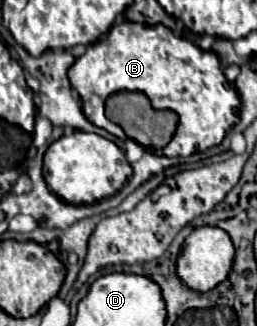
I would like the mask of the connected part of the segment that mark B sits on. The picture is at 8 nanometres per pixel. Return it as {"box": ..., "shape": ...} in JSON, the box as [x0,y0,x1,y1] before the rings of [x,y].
{"box":[69,21,239,157],"shape":[[[123,21],[121,25],[113,25],[105,39],[89,45],[87,51],[79,59],[75,59],[75,63],[69,69],[69,81],[81,95],[81,109],[85,117],[93,125],[103,129],[107,129],[109,123],[103,113],[105,99],[117,91],[145,93],[155,109],[175,111],[179,115],[179,123],[169,145],[161,149],[165,157],[189,157],[195,151],[205,151],[209,147],[215,147],[223,141],[227,129],[231,129],[239,121],[239,95],[231,87],[231,83],[227,83],[218,56],[213,51],[203,51],[195,47],[193,42],[176,36],[167,27],[143,25],[133,21]]]}

